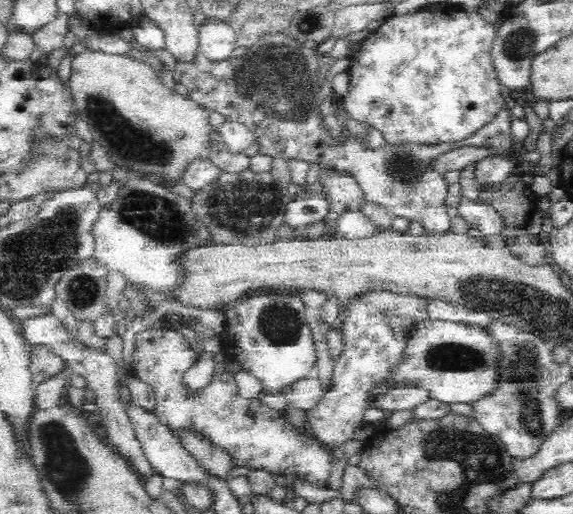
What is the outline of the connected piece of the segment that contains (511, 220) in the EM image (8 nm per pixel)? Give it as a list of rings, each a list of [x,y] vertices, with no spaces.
[[[514,171],[499,188],[493,192],[481,192],[480,202],[491,205],[501,213],[507,226],[521,226],[531,206],[531,191],[523,191],[521,177]]]

